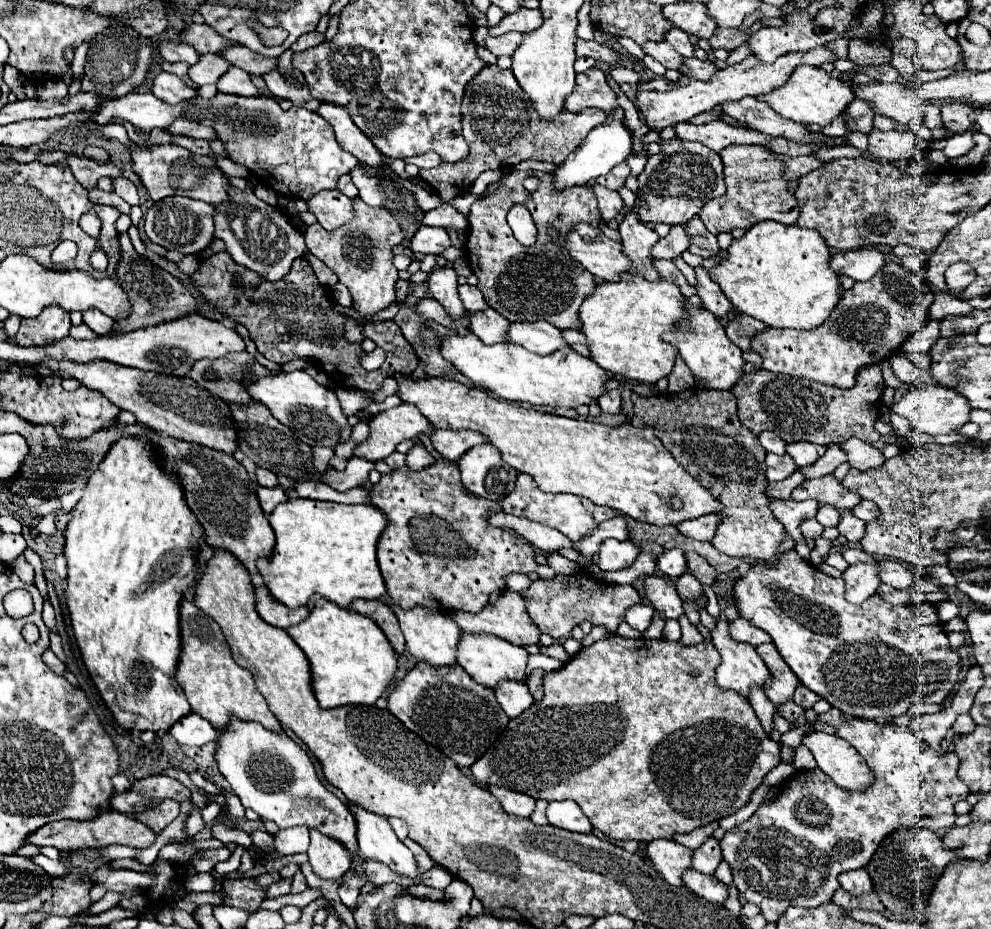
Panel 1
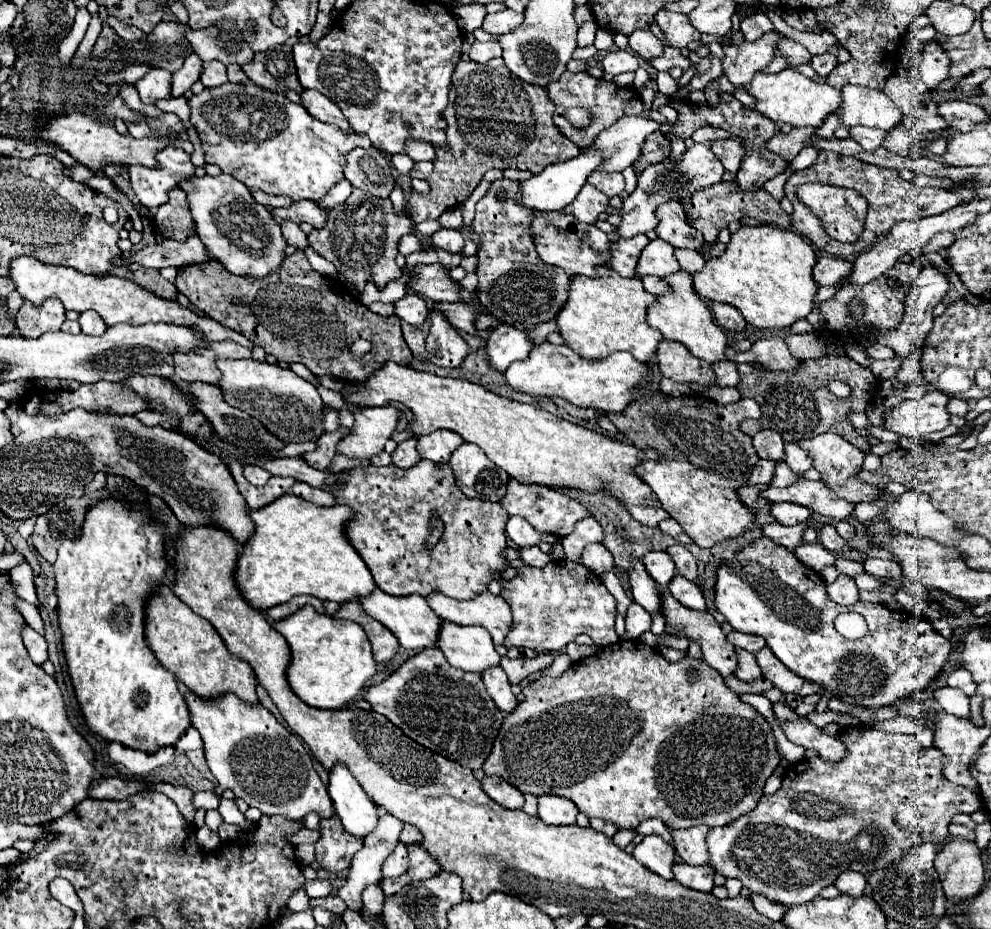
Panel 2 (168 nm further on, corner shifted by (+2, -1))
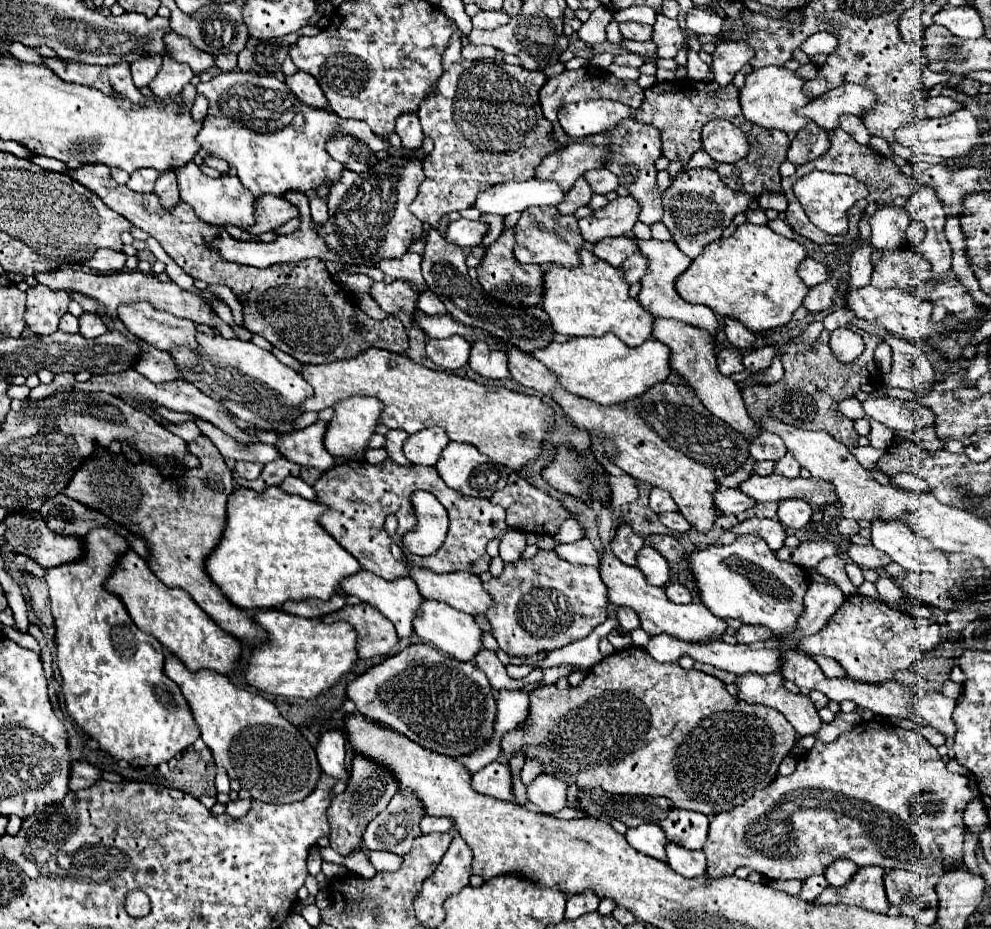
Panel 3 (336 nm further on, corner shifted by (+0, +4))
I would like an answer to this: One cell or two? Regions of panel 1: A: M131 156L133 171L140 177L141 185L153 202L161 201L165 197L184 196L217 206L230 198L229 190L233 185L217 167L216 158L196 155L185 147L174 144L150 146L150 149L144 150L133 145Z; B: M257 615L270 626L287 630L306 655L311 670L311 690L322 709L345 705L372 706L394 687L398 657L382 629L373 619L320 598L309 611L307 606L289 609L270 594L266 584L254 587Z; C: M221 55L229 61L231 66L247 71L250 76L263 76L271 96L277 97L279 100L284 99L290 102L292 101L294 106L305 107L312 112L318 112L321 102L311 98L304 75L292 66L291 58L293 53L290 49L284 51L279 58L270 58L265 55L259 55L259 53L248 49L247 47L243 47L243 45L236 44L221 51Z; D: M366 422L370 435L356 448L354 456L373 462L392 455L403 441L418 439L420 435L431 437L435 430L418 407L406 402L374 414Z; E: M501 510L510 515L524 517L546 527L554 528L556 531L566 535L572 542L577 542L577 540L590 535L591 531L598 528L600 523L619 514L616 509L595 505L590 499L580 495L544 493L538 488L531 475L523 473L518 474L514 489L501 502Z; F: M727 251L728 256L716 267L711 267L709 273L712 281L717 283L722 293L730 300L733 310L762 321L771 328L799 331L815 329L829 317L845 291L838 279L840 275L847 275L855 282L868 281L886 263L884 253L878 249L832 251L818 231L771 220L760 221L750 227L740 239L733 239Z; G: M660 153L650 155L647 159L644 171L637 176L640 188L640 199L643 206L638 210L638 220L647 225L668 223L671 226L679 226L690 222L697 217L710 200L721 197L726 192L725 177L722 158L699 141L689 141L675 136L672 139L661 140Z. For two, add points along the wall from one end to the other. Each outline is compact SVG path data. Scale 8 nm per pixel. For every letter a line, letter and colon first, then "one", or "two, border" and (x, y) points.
A: one
B: two, border (310, 611), (302, 620), (286, 629)
C: two, border (278, 58), (274, 69), (262, 75)
D: one
E: one
F: two, border (832, 251), (829, 265), (838, 276)
G: one

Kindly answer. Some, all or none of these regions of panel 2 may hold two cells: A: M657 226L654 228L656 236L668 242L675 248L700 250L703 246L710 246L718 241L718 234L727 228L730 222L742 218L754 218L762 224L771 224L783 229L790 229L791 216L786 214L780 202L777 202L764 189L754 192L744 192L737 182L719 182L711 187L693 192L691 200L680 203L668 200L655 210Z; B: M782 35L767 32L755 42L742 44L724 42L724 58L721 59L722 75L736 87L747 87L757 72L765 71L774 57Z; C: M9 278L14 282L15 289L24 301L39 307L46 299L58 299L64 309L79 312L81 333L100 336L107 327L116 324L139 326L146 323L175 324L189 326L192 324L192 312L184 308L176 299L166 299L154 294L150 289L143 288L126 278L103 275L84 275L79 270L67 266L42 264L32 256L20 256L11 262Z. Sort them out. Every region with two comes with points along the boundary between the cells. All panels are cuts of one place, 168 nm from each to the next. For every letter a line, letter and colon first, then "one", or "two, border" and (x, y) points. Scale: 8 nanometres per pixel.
A: two, border (681, 203), (680, 205), (686, 220), (697, 230), (702, 238), (703, 245)
B: one
C: two, border (80, 313), (85, 310), (92, 310), (107, 326)

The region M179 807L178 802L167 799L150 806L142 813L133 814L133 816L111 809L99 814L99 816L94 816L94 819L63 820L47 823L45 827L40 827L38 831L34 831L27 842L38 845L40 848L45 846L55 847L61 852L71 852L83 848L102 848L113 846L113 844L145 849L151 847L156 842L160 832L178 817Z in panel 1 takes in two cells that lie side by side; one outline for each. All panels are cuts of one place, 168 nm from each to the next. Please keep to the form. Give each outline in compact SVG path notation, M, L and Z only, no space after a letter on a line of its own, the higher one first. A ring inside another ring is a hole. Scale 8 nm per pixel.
M162 800L145 809L142 813L133 814L133 819L144 823L150 830L160 834L165 827L179 815L180 804L174 800Z
M109 810L94 816L89 820L63 820L47 823L45 827L38 828L27 839L28 843L38 845L40 848L45 846L55 847L61 852L71 852L83 848L102 848L113 846L113 844L125 845L131 848L145 849L151 847L156 842L159 834L150 830L142 822L133 819L133 816L119 813L118 810Z

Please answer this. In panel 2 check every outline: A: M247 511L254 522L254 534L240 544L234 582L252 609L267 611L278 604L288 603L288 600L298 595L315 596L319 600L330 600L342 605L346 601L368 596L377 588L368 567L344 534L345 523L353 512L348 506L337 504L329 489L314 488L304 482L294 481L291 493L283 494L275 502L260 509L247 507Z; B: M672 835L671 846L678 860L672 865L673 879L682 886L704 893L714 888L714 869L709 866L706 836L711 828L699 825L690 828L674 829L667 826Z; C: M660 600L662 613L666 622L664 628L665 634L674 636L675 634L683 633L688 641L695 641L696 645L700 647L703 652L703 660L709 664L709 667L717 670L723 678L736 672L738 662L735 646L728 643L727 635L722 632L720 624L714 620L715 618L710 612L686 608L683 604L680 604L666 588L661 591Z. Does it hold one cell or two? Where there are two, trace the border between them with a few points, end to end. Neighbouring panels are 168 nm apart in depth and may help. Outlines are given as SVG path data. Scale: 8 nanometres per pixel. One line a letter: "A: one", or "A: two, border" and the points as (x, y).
A: two, border (291, 494), (295, 494), (317, 505), (336, 504)
B: two, border (678, 860), (680, 859), (692, 865), (708, 864)
C: one

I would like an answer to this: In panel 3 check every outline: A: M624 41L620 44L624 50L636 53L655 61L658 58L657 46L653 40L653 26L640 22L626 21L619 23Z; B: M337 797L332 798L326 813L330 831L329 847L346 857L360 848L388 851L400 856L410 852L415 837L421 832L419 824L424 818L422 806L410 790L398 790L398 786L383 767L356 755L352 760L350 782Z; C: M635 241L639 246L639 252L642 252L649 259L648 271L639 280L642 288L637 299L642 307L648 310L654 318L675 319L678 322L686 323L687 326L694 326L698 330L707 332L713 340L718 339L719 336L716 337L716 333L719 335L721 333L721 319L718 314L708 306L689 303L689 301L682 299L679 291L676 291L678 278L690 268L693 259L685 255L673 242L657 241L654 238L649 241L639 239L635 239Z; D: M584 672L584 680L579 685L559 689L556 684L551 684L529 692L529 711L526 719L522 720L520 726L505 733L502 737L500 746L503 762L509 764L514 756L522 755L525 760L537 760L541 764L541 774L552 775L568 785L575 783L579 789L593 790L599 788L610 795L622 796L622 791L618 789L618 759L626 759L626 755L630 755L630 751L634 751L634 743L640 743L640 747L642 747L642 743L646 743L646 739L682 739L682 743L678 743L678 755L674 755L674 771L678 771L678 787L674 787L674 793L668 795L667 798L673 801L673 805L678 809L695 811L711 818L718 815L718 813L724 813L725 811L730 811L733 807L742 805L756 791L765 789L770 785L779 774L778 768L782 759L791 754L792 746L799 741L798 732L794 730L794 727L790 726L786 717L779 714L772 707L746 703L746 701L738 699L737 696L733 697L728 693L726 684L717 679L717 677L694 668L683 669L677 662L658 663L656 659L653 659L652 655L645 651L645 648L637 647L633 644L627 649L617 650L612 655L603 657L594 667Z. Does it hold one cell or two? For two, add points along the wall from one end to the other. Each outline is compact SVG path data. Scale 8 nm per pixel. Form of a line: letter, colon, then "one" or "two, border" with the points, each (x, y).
A: two, border (624, 39), (638, 40), (652, 40)
B: two, border (399, 791), (391, 797), (385, 808), (366, 824), (361, 836), (361, 847)
C: one
D: one

